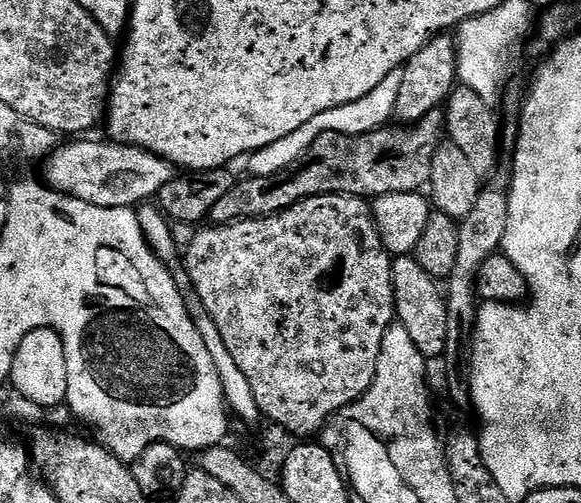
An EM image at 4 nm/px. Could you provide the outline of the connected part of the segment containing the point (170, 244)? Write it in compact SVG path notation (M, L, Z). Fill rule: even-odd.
M142 203L137 209L137 219L139 220L140 230L144 234L149 247L153 250L162 263L171 269L173 280L181 294L186 295L185 307L188 308L188 314L195 324L196 330L203 337L203 342L207 347L207 352L211 355L211 360L216 368L216 374L219 376L220 386L223 388L226 407L228 411L236 418L236 416L249 428L257 428L263 423L263 415L258 404L255 403L254 392L251 390L251 384L247 381L247 376L244 376L240 371L239 366L235 364L235 360L231 357L231 352L227 351L226 344L223 343L223 338L219 335L219 330L215 327L214 321L211 320L210 314L203 308L203 304L197 298L197 295L192 293L193 285L190 282L190 276L186 272L184 265L179 264L181 260L181 248L177 246L177 240L171 229L172 225L169 220L160 210L160 207L154 203Z

